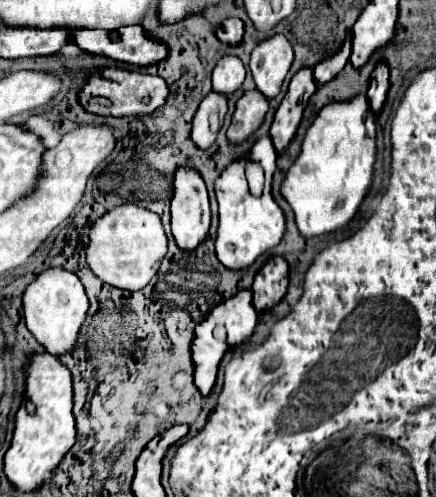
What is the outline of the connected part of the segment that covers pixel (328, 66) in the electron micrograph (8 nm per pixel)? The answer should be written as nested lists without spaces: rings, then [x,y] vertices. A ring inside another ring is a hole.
[[[344,41],[344,45],[340,47],[340,53],[334,53],[332,57],[320,61],[320,65],[314,65],[314,77],[316,83],[328,83],[330,79],[334,79],[346,65],[346,61],[350,59],[350,41]]]

